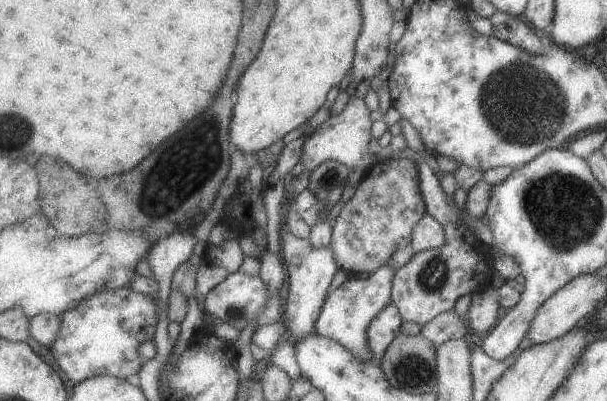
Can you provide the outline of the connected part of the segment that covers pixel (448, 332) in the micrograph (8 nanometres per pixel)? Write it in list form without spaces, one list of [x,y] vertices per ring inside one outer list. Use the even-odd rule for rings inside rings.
[[[455,311],[438,314],[431,321],[423,324],[421,329],[421,334],[436,347],[451,339],[463,339],[466,336],[465,332],[467,328],[465,328],[462,317],[458,316]]]

